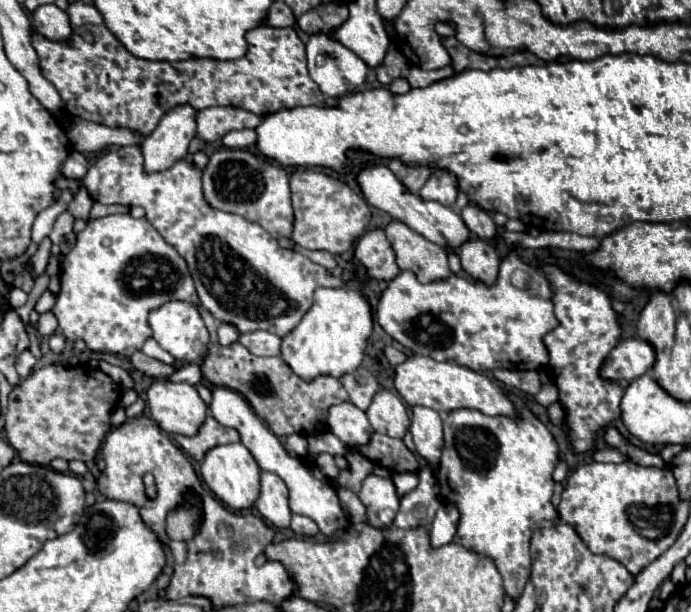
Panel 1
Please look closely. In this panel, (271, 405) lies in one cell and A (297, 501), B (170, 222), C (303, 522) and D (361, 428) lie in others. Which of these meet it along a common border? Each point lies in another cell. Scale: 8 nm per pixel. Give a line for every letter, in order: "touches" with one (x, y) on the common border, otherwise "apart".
A: touches (250, 407)
B: touches (209, 312)
C: apart
D: touches (328, 410)

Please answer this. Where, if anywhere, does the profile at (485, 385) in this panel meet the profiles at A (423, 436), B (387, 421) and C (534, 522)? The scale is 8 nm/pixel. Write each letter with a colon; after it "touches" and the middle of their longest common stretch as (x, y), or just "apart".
A: touches (427, 407)
B: touches (402, 400)
C: touches (486, 413)

